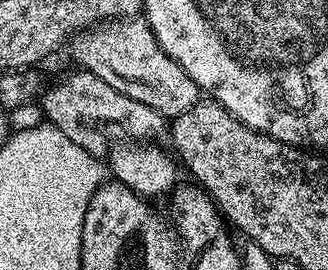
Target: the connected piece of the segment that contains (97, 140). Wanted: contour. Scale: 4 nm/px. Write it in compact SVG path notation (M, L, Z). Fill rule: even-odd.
M76 69L73 72L73 75L66 76L61 83L54 84L52 88L49 86L43 92L42 106L44 119L52 126L62 129L62 133L66 133L66 137L70 137L70 141L74 141L74 145L82 145L82 149L86 149L94 156L103 156L105 154L104 123L117 123L128 134L125 136L136 141L152 141L157 138L155 135L160 135L163 131L165 134L166 120L159 111L150 109L150 105L142 105L142 101L134 101L130 97L126 97L126 93L118 93L118 89L106 85L106 81L102 81L102 77L98 77L94 73L83 69Z

